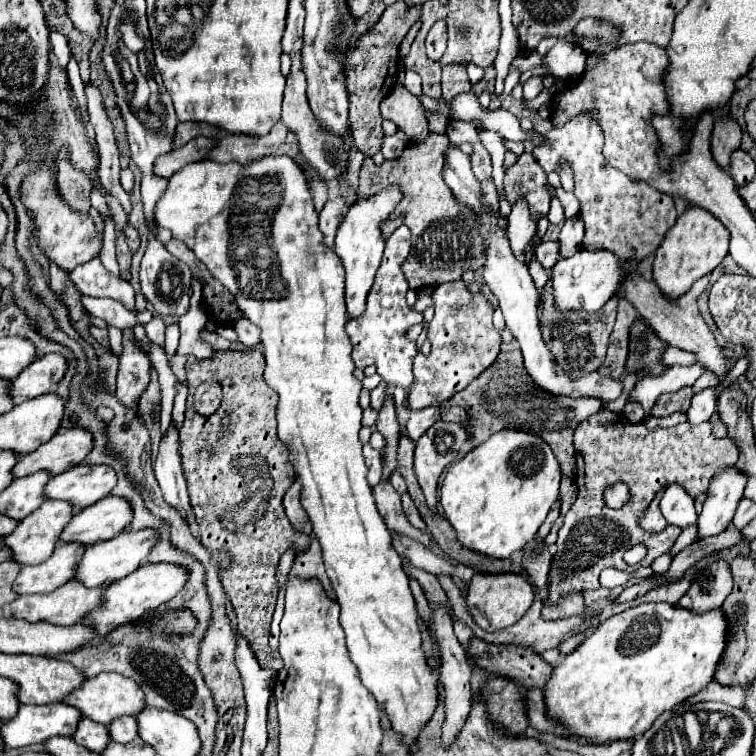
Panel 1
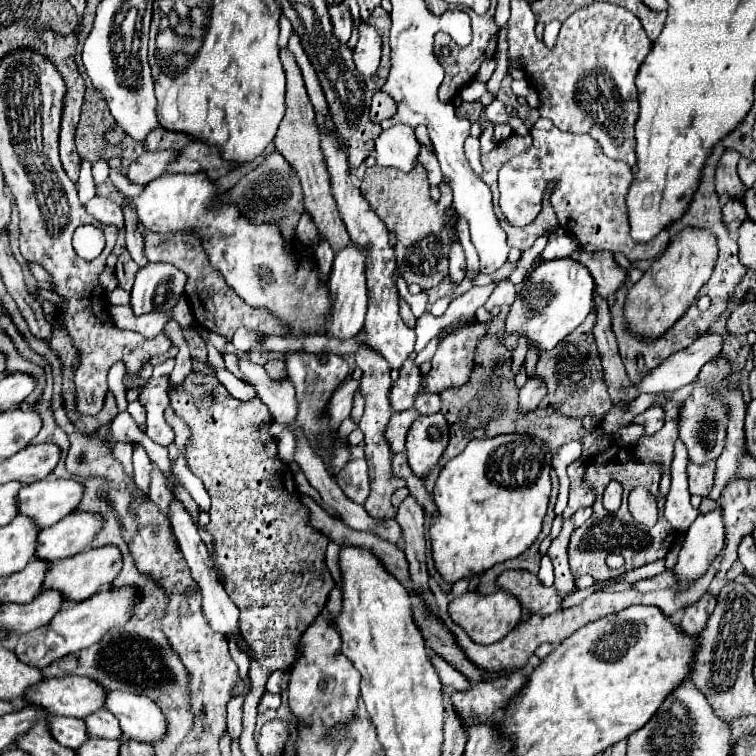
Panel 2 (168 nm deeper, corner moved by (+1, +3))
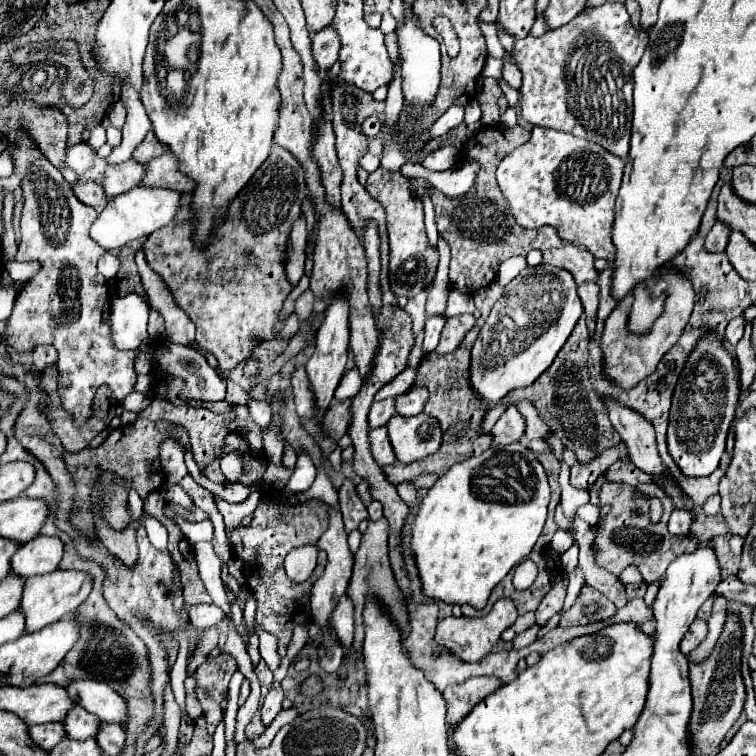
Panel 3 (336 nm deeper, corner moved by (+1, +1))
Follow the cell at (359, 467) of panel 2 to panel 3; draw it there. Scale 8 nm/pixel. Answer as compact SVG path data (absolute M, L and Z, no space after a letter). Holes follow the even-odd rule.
M349 480L341 486L339 506L341 506L341 514L343 514L347 534L351 534L355 528L359 528L361 520L367 520L367 508L359 500L359 496L355 494L355 484Z

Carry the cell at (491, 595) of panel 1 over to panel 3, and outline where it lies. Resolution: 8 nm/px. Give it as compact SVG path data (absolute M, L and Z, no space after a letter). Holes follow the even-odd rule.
M501 598L495 602L493 610L483 616L483 618L445 618L437 624L437 632L435 632L435 642L443 648L447 648L449 652L453 652L453 656L457 656L463 662L479 662L483 656L487 656L493 646L499 642L501 632L505 628L509 628L513 622L517 620L517 608L513 604L513 600L509 598Z

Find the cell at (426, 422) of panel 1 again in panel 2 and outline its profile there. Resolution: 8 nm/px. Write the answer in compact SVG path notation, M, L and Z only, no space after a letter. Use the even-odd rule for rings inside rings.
M415 408L393 414L391 422L387 424L387 440L391 442L393 452L403 452L403 450L405 450L407 432L409 432L409 428L411 428L411 424L415 422L417 416L419 416L419 412L417 412Z

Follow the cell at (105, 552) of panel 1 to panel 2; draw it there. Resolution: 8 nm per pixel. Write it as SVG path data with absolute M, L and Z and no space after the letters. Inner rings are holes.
M109 544L109 546L89 548L89 550L81 552L81 554L75 554L71 558L63 558L63 560L55 562L51 566L51 570L47 572L47 578L45 578L43 586L63 592L67 602L71 602L71 600L73 602L81 602L81 600L93 596L97 590L109 588L111 582L121 572L121 568L123 568L123 554L121 554L121 550L117 546Z

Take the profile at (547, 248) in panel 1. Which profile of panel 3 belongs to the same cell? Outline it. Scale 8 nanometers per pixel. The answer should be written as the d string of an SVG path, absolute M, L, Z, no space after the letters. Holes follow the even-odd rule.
M499 401L491 411L489 411L488 415L486 415L483 423L482 423L482 432L489 433L497 420L501 417L503 412L506 410L506 407L500 403Z

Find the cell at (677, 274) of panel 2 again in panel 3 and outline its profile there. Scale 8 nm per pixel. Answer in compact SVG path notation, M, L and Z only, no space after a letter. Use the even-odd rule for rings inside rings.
M665 272L659 278L651 280L649 284L651 294L653 296L661 296L663 292L667 292L667 304L663 310L663 316L655 322L655 328L647 334L647 336L627 336L627 300L623 300L623 304L615 306L615 310L611 312L611 316L605 320L605 328L603 328L603 336L599 340L599 346L603 350L603 368L605 368L605 376L613 382L617 382L623 390L631 390L635 388L641 380L645 380L647 376L651 376L657 368L657 364L661 362L661 358L669 352L669 348L679 340L691 310L693 310L693 300L695 300L695 292L691 288L691 284L687 284L687 278L683 278L683 274L675 274L675 272Z

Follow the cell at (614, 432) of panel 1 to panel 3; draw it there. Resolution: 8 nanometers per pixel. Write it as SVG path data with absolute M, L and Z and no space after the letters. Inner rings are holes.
M603 484L599 490L599 500L601 504L611 504L611 512L605 518L601 526L595 528L597 540L595 540L595 550L597 550L597 564L609 570L611 574L619 576L621 570L629 564L635 564L647 584L659 582L669 566L677 556L689 554L697 550L697 544L689 536L671 536L667 532L667 520L669 516L661 516L657 524L651 522L649 518L649 504L647 498L657 498L661 490L653 484L639 484L639 486L629 486L629 484ZM639 506L643 510L641 516L631 514L631 508Z

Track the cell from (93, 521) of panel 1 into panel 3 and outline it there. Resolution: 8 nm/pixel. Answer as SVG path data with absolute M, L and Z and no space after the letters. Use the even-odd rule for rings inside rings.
M37 536L23 544L19 552L11 558L11 572L15 576L35 576L35 574L49 574L57 570L63 554L63 544L59 538Z

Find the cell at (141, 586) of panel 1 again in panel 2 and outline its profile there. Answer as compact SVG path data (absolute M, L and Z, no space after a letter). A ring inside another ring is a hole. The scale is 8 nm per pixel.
M111 586L111 588L97 590L87 600L67 604L63 610L59 610L59 614L55 614L55 618L49 624L41 626L29 634L23 634L17 642L15 654L21 662L25 662L29 666L45 668L61 656L67 656L67 654L73 654L87 646L97 644L109 630L127 624L127 620L131 620L131 614L139 600L141 600L141 590L137 586L121 586L121 588Z

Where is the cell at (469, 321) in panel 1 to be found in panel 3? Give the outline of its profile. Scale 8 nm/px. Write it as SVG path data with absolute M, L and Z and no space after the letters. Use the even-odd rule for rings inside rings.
M387 398L387 400L381 400L381 402L373 402L371 404L371 410L369 410L369 416L367 416L369 428L385 426L387 420L395 414L393 404L395 404L395 398Z

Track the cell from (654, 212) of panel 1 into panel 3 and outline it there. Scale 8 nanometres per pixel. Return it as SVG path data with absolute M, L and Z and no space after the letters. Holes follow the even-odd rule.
M533 128L531 140L515 148L509 156L501 160L497 168L497 182L505 198L509 200L509 210L517 224L523 224L523 228L553 226L561 240L585 246L595 258L605 258L611 262L615 258L615 246L611 244L611 222L615 216L615 198L621 186L623 168L623 158L611 154L595 142L575 138L567 132L551 128Z

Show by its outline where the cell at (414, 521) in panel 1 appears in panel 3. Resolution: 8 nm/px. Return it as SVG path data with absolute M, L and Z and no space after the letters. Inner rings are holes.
M401 482L401 484L397 484L395 488L397 488L397 494L401 496L401 500L403 500L407 506L413 506L415 494L417 494L415 484L413 484L413 482Z

